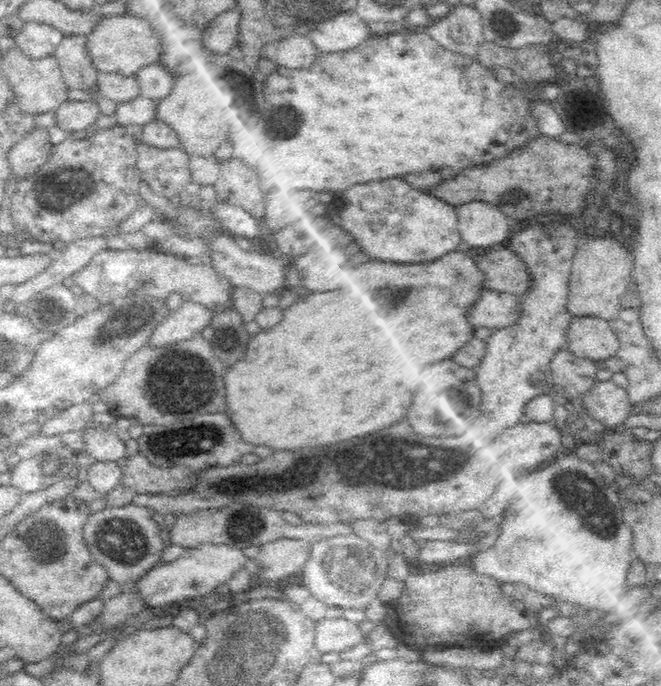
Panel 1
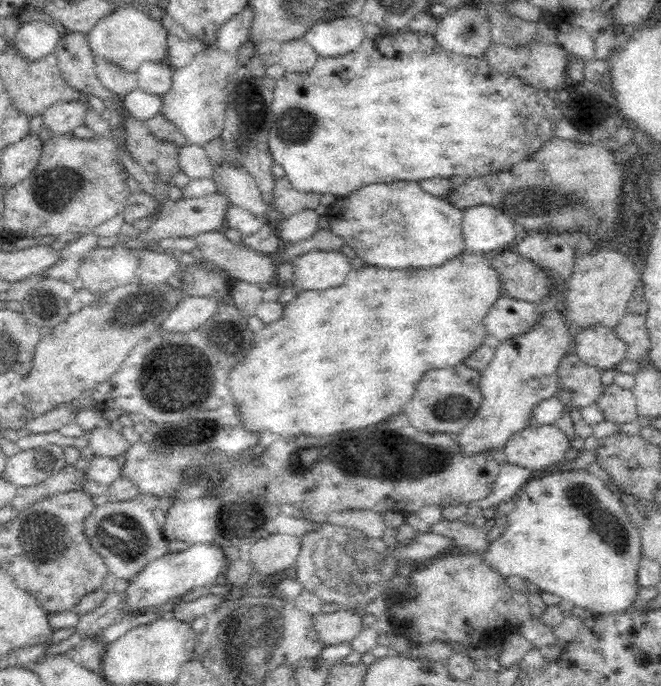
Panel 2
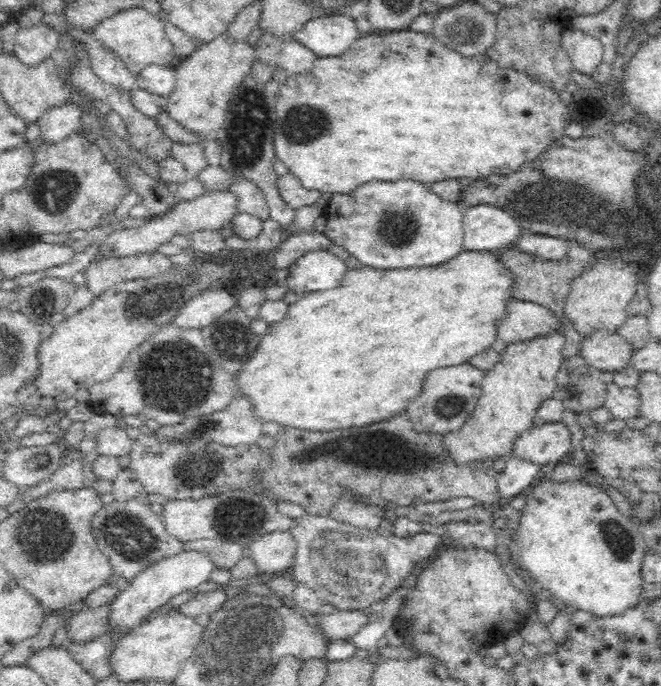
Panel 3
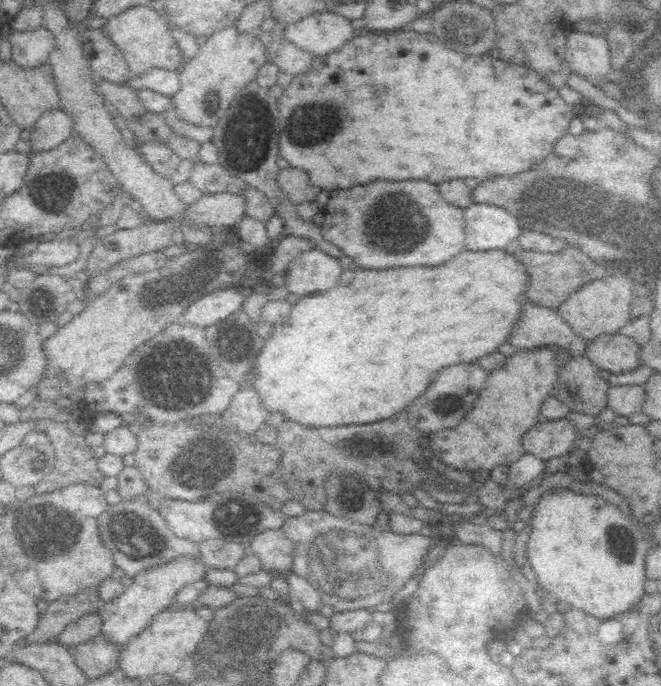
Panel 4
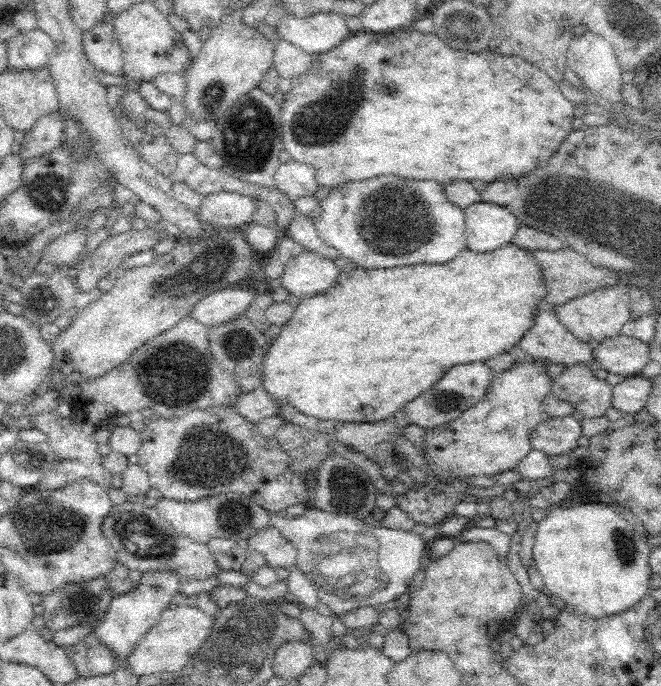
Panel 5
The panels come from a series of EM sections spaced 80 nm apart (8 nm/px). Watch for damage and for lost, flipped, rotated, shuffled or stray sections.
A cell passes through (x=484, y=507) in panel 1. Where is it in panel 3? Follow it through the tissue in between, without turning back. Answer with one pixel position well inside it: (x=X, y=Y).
(x=520, y=473)

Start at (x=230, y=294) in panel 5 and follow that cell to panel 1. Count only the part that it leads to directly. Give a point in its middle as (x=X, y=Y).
(x=191, y=318)

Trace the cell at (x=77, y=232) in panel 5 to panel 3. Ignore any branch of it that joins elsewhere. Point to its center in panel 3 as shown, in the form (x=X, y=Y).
(x=13, y=264)

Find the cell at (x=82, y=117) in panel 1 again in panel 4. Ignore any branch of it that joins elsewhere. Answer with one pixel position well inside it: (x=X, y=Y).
(x=53, y=127)

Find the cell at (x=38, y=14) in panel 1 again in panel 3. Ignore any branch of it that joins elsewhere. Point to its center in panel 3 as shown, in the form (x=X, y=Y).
(x=86, y=13)

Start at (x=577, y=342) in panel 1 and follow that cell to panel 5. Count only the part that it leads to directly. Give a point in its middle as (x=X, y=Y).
(x=624, y=356)

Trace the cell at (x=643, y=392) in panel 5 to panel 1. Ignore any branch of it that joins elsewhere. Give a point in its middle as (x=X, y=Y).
(x=607, y=404)

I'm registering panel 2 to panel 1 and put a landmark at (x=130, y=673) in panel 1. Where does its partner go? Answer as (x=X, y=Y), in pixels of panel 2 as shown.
(x=127, y=669)

